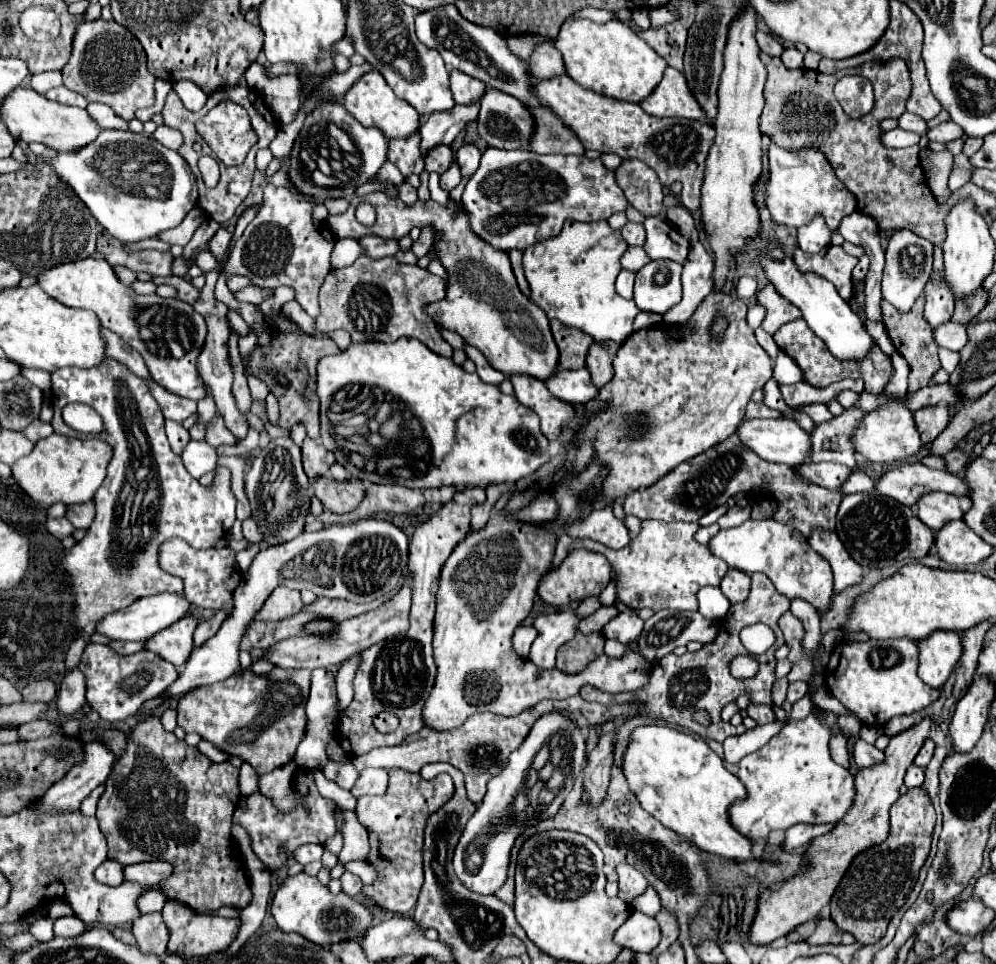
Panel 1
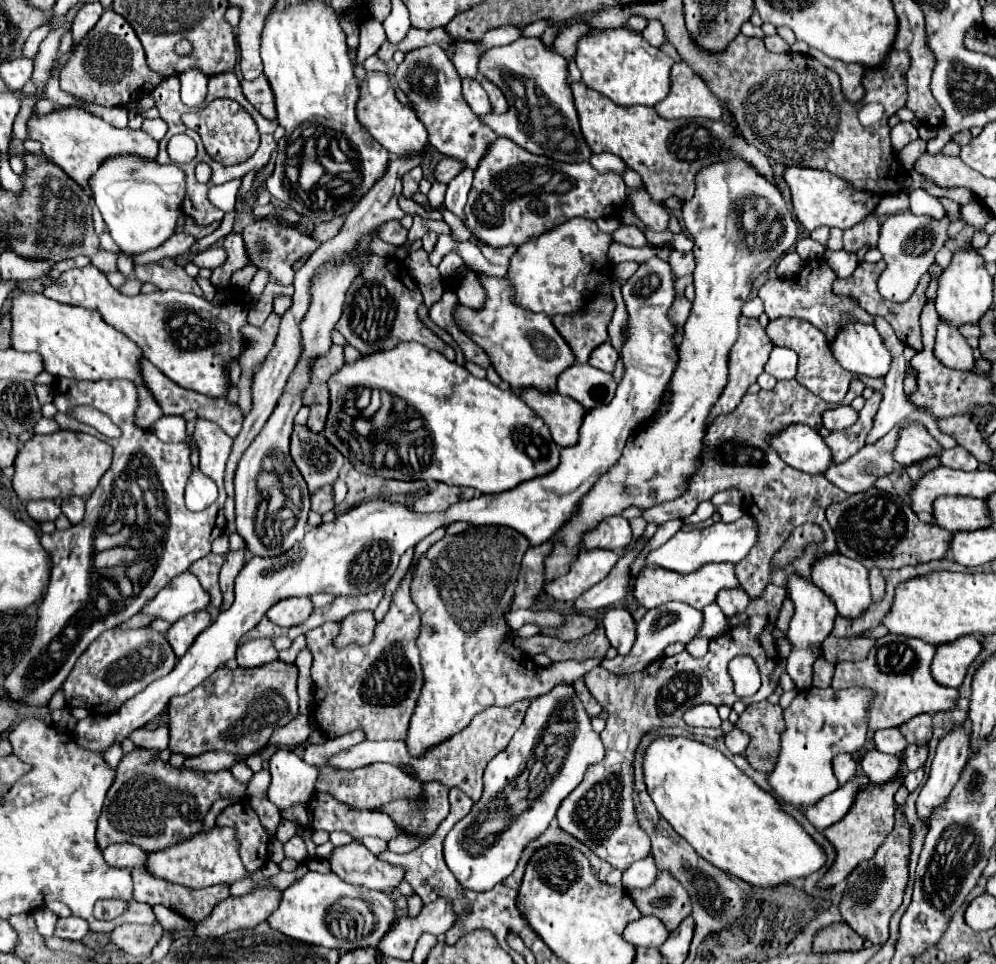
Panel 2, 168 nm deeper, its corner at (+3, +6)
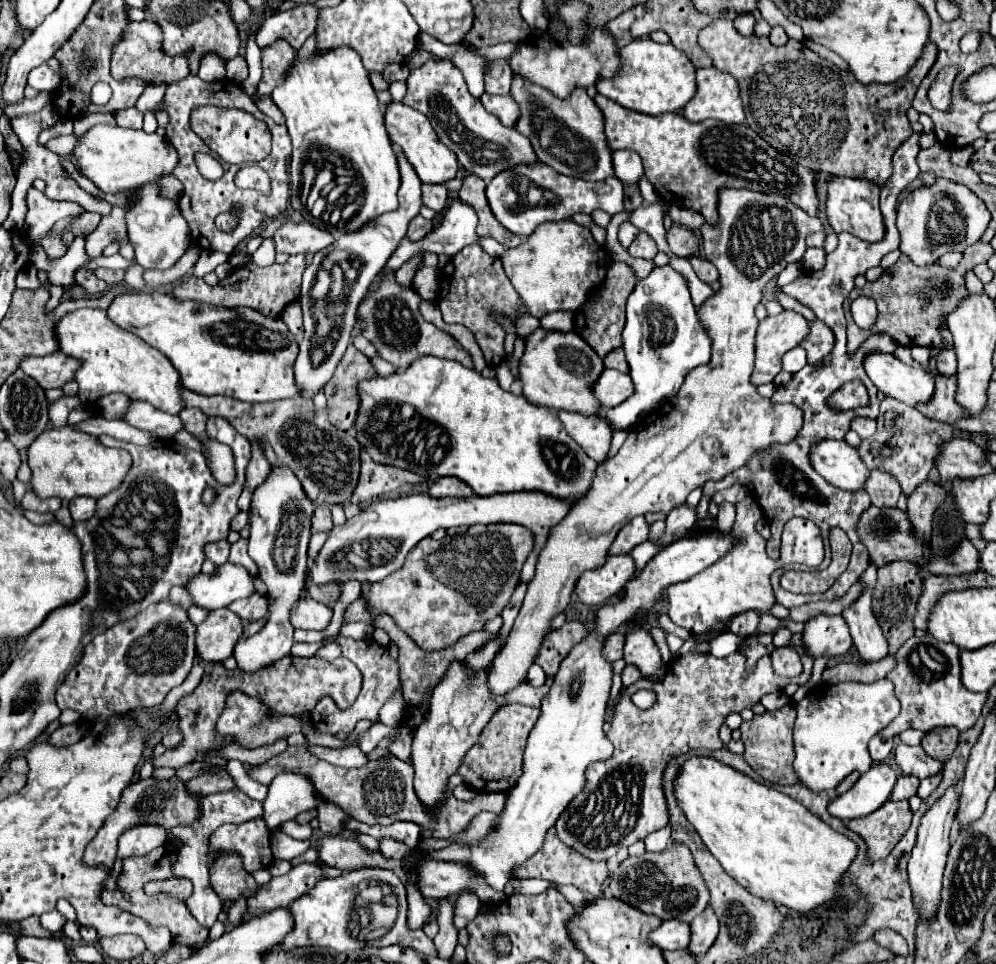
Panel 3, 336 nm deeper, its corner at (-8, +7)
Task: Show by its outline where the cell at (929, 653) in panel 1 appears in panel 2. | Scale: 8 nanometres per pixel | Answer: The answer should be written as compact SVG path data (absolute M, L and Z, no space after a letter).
M960 637L956 645L940 645L932 661L932 677L944 687L960 687L968 665L980 653L976 637Z

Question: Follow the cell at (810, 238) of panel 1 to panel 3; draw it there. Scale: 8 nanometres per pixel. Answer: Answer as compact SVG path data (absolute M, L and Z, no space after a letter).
M807 248L803 256L803 266L807 270L819 270L825 264L825 250L823 248Z

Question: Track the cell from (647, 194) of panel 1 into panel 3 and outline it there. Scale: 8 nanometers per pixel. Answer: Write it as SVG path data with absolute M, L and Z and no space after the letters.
M673 224L673 228L667 232L667 242L671 252L681 258L689 258L701 248L701 240L695 236L695 232L679 224Z

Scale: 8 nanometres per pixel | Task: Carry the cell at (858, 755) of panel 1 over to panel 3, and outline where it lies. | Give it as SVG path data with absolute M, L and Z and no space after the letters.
M899 776L895 788L893 788L893 796L891 800L909 800L917 794L919 788L919 780L915 776Z

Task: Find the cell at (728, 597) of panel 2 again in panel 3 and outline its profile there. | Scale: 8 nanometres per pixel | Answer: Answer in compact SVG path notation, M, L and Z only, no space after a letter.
M745 612L745 614L739 614L733 618L729 630L737 636L755 636L757 634L757 626L759 626L759 616L755 612Z

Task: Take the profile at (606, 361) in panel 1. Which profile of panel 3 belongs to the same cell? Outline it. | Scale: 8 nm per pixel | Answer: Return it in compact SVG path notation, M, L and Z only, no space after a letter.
M617 348L617 350L613 350L613 352L609 352L605 356L605 368L615 368L619 372L629 372L627 360L625 360L625 354L623 354L623 348Z

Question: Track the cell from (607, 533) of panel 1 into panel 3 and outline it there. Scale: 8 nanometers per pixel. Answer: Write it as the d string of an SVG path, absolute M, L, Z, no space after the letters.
M637 516L627 526L621 528L621 532L617 534L609 552L611 554L629 554L635 546L647 542L647 538L649 538L649 524L645 522L643 516Z

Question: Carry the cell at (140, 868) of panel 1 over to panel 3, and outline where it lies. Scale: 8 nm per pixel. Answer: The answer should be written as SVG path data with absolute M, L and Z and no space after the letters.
M229 854L229 856L219 856L211 864L211 870L209 870L211 886L221 900L235 902L239 896L249 896L259 888L253 876L245 872L239 862L241 862L239 856Z

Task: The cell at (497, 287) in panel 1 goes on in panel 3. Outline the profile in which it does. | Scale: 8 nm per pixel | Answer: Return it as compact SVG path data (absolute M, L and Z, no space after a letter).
M537 328L527 338L527 348L519 362L519 380L523 382L523 394L531 404L593 416L601 412L601 404L595 400L591 384L595 384L603 368L603 360L577 332L551 332Z

